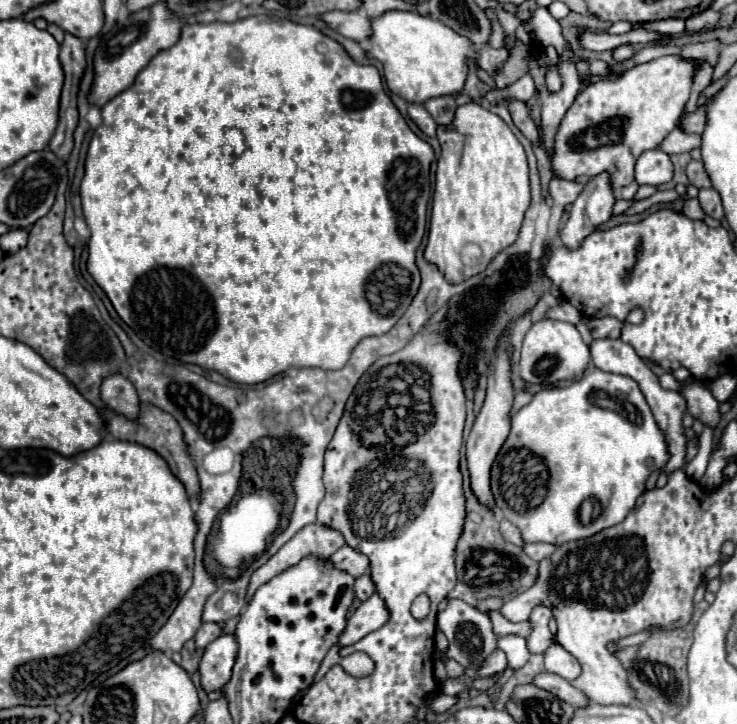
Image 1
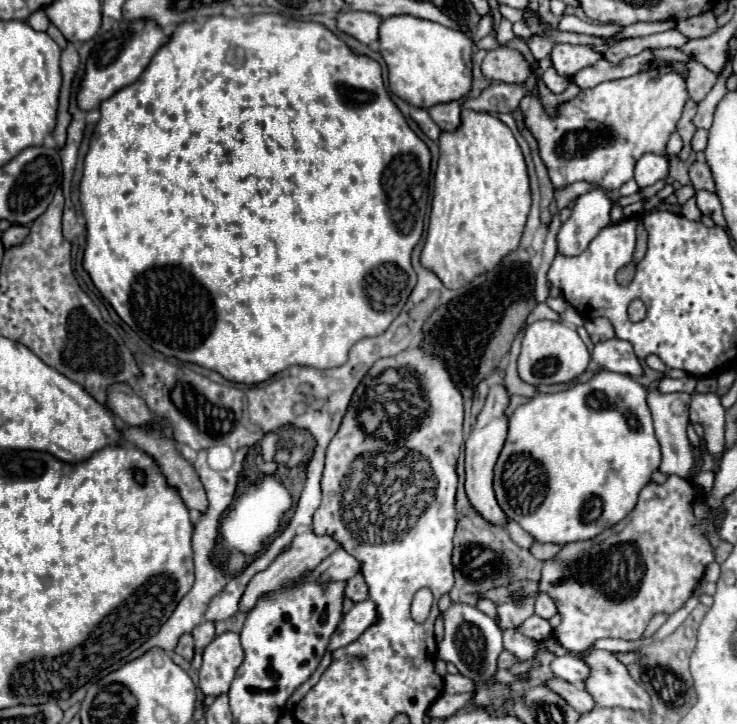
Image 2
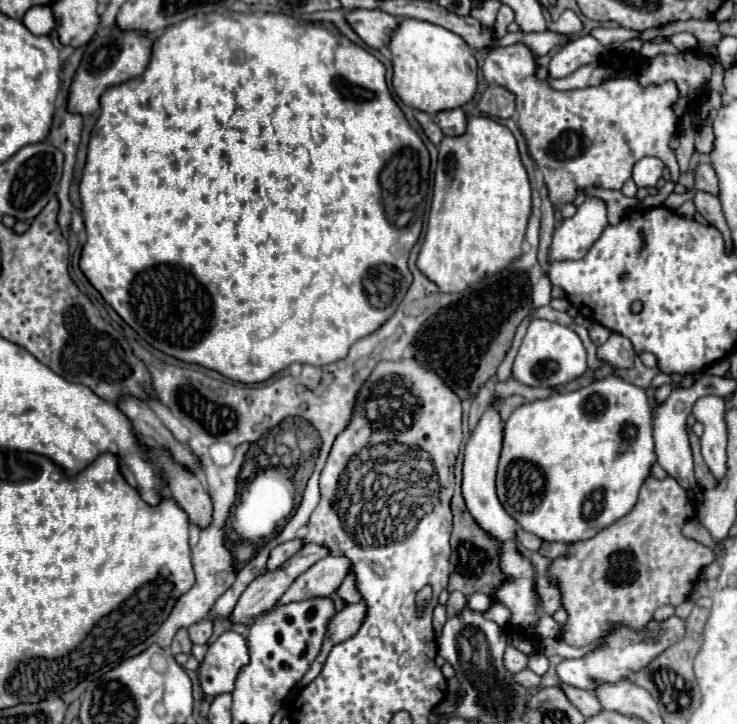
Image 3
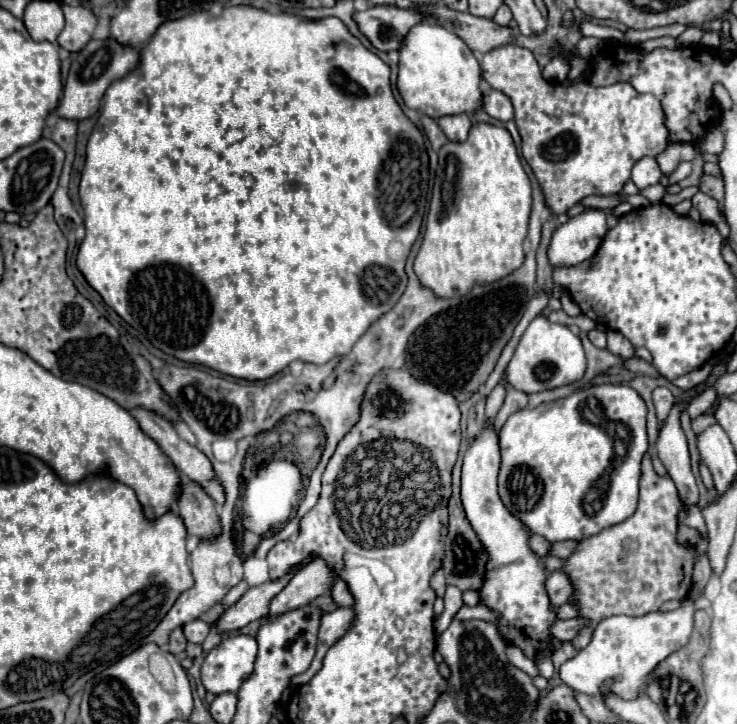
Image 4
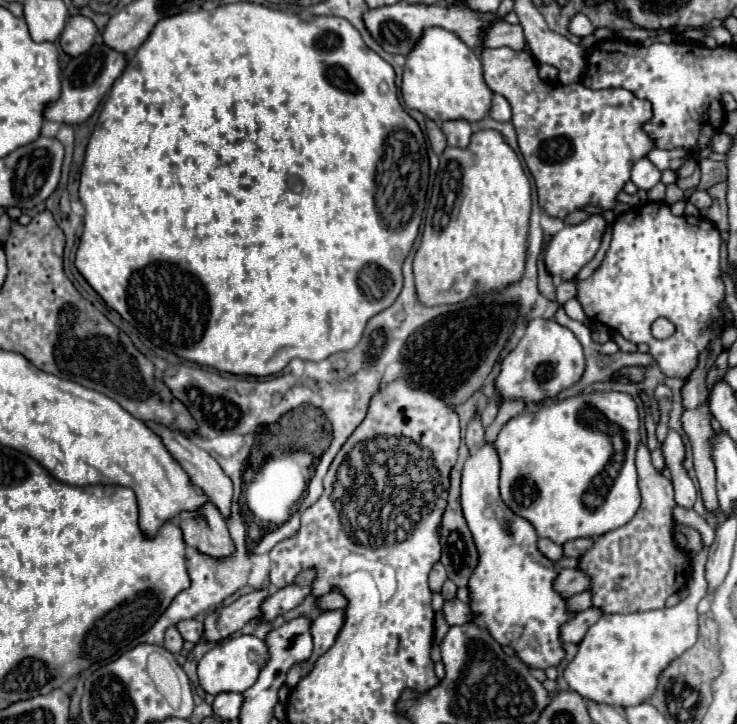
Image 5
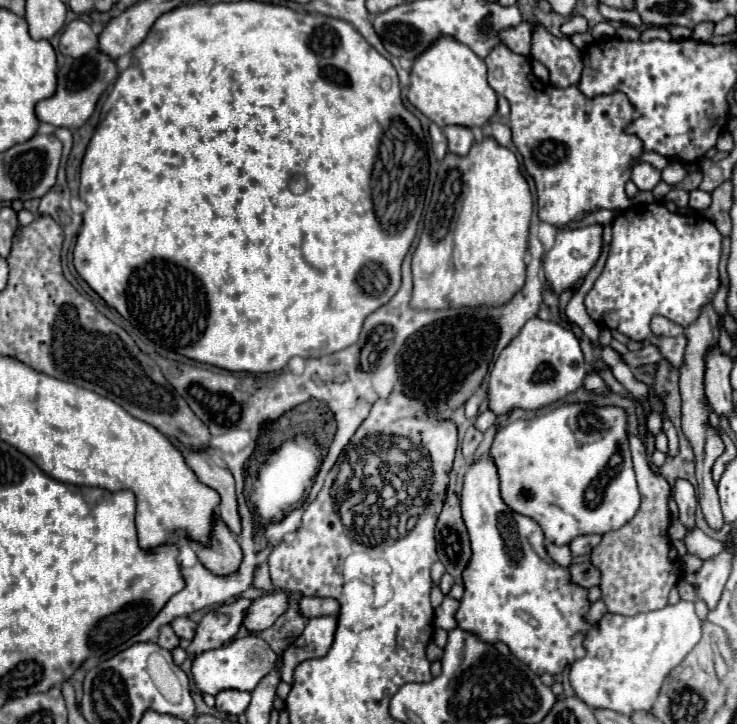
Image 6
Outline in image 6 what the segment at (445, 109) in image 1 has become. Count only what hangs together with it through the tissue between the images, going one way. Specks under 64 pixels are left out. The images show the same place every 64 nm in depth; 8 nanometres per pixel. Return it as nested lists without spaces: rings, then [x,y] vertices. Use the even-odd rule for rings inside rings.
[[[448,126],[448,128],[444,128],[444,134],[446,134],[446,138],[448,138],[450,154],[466,156],[468,150],[472,148],[472,144],[474,144],[474,136],[472,136],[472,130],[470,130],[470,128]]]

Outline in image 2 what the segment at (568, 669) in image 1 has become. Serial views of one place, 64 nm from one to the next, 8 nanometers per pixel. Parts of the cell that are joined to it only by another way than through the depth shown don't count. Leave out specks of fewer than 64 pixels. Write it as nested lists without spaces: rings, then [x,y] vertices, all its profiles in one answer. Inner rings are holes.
[[[560,656],[560,658],[554,658],[552,672],[566,682],[578,684],[578,682],[586,682],[586,678],[590,676],[590,666],[580,658]]]

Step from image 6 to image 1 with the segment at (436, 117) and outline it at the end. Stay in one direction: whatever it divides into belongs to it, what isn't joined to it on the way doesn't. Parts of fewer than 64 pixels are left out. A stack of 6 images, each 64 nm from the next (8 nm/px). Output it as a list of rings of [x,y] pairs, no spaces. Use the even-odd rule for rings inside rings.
[[[400,10],[372,18],[372,30],[372,48],[368,52],[384,64],[386,82],[392,94],[398,94],[412,104],[424,104],[430,98],[462,92],[468,76],[466,54],[472,48],[472,42],[466,36],[460,36],[434,18]]]

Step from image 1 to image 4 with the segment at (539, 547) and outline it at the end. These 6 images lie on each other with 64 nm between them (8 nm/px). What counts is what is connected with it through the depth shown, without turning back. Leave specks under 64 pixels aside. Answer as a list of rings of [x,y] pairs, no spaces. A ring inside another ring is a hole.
[[[566,540],[566,542],[556,542],[552,544],[552,554],[558,558],[570,558],[578,548],[576,540]]]

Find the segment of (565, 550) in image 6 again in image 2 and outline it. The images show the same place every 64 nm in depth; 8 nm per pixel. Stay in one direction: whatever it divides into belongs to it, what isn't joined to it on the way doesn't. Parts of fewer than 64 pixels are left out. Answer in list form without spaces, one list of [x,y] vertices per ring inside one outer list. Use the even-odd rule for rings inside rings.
[[[510,520],[510,522],[506,524],[506,530],[508,530],[510,538],[512,538],[518,546],[522,546],[522,548],[532,548],[532,544],[536,542],[536,540],[534,540],[526,530],[522,530],[520,524],[516,524],[514,520]]]

